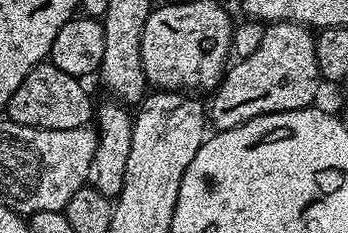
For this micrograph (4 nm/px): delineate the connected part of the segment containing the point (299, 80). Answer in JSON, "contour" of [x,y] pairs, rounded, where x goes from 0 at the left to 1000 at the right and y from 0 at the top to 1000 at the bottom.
{"contour":[[[773,99],[741,210],[730,210],[718,245],[678,253],[647,300],[629,373],[606,412],[606,541],[612,528],[621,562],[647,562],[744,494],[894,459],[911,438],[920,369],[905,146],[871,99]]]}

